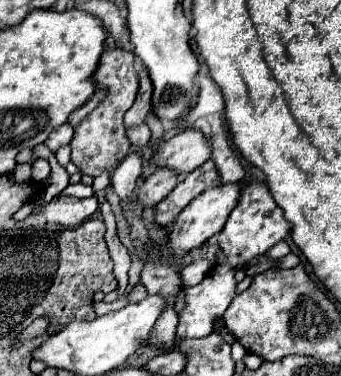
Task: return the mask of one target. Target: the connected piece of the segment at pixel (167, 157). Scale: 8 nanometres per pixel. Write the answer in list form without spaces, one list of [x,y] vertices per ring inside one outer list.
[[[184,129],[182,133],[168,139],[164,143],[164,149],[158,149],[156,159],[148,161],[148,167],[144,167],[142,177],[148,177],[156,167],[170,167],[180,173],[190,173],[198,169],[204,161],[208,161],[210,153],[212,143],[202,131]]]

